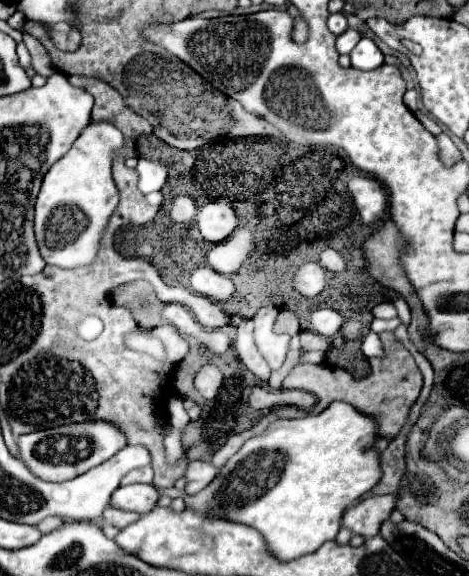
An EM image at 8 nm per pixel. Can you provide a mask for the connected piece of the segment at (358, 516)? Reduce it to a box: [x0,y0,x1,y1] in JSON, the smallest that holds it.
[343,495,395,539]

